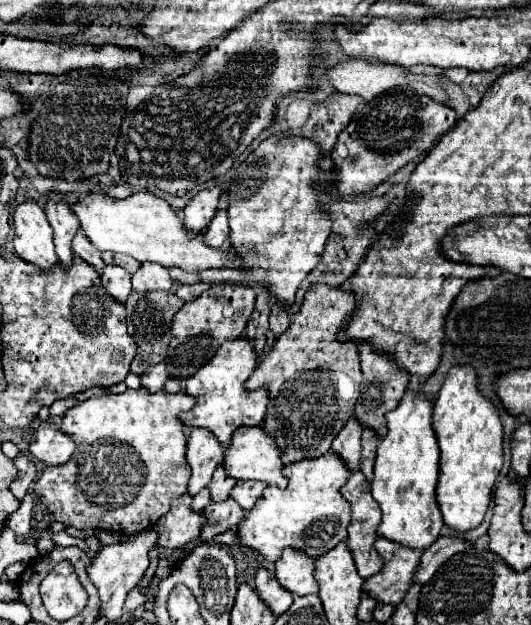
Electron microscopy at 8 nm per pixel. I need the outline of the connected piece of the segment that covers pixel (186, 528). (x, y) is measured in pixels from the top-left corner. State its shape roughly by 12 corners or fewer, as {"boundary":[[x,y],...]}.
{"boundary":[[183,493],[155,523],[159,547],[179,549],[207,525]]}

